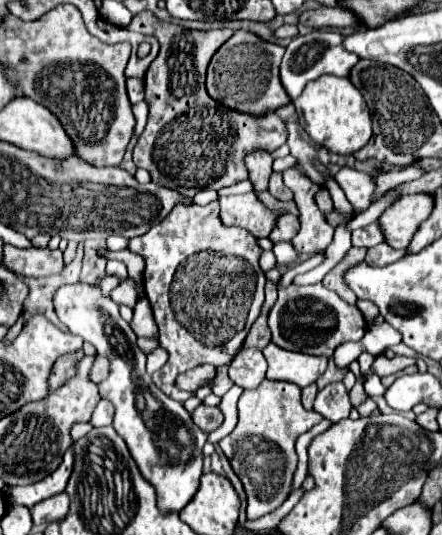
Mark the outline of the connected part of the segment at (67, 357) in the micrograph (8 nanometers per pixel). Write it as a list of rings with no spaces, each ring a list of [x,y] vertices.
[[[79,349],[76,352],[69,352],[69,354],[63,354],[61,358],[57,358],[57,362],[53,364],[51,376],[49,376],[49,394],[55,392],[55,390],[63,384],[65,378],[69,380],[69,378],[75,374],[75,370],[73,370],[73,362],[79,360],[79,358],[82,358],[83,356],[83,350]]]

